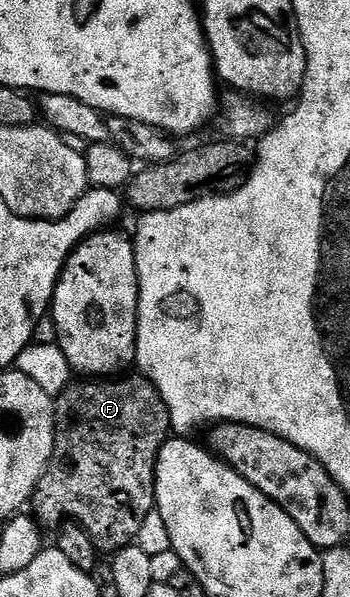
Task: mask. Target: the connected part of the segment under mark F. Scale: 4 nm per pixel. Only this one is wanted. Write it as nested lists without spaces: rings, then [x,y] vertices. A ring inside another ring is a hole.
[[[144,376],[123,377],[70,381],[64,392],[56,395],[57,431],[53,461],[45,469],[31,499],[32,513],[42,527],[57,528],[68,521],[78,522],[87,536],[91,536],[98,551],[105,553],[106,550],[109,556],[124,546],[134,545],[140,536],[143,520],[155,510],[157,457],[163,444],[171,437],[167,404],[163,404],[163,396],[159,396],[155,384],[148,382]]]

